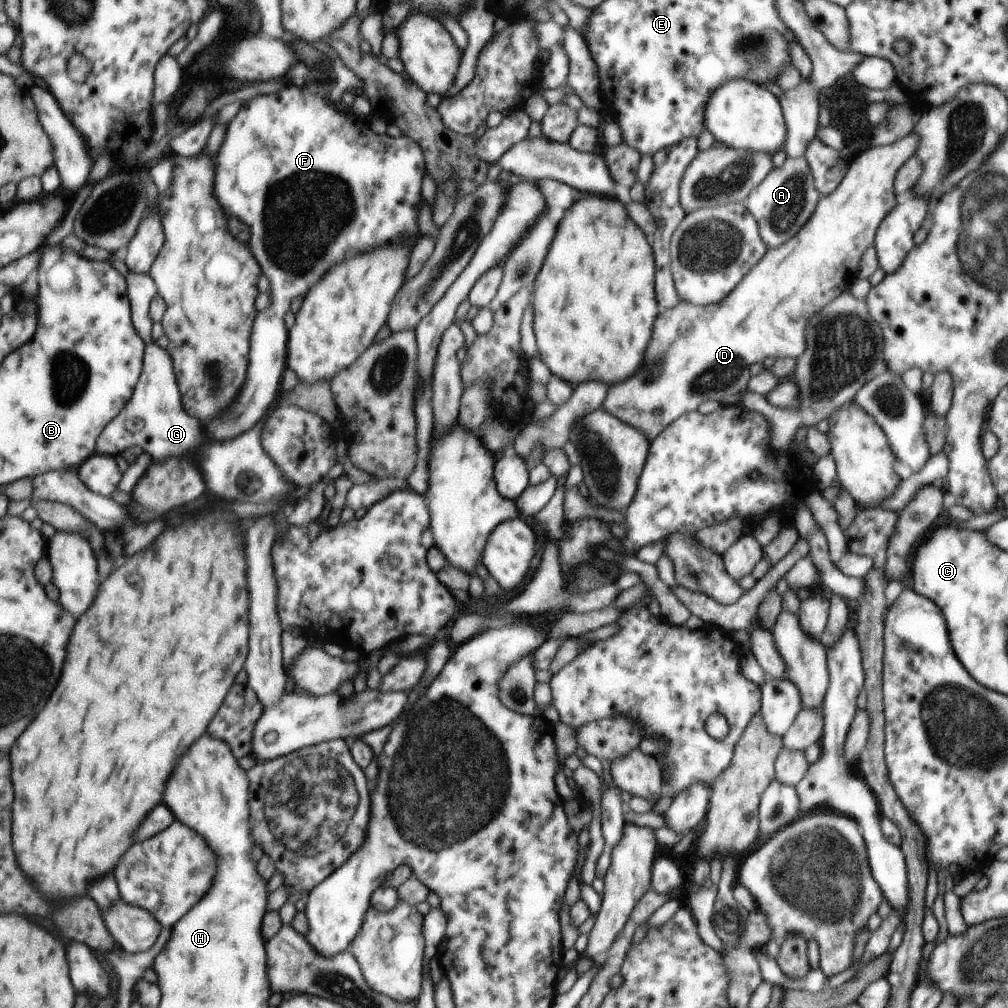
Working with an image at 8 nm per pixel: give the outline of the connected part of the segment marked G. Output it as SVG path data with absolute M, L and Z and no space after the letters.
M153 342L145 346L143 372L133 397L119 417L107 425L99 436L97 453L117 458L127 448L139 446L144 453L151 454L155 462L165 462L169 458L189 458L199 464L203 478L215 496L253 504L265 504L267 500L273 502L281 498L293 501L298 487L286 477L282 468L263 447L263 432L269 414L271 411L249 432L217 444L217 440L205 432L201 422L189 416L185 410L170 351Z

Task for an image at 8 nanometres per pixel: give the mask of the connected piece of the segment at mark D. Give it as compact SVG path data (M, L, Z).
M912 134L901 138L897 143L881 147L869 147L865 152L859 154L849 165L847 165L845 175L842 182L835 188L835 191L828 196L820 196L811 217L803 224L803 227L784 244L773 249L767 249L766 255L759 262L759 266L755 266L755 270L751 270L751 274L747 274L747 278L743 278L743 286L739 286L739 290L735 290L735 294L731 294L731 298L727 298L727 302L719 302L715 305L708 306L692 306L687 302L681 301L664 314L661 314L659 322L655 322L655 346L651 346L651 354L649 354L649 364L643 366L643 370L639 370L639 374L635 374L635 378L631 378L631 382L621 382L619 386L609 386L607 396L603 400L600 408L615 419L621 420L629 427L637 428L647 441L653 440L659 432L662 432L671 422L674 422L684 413L695 411L701 402L715 401L721 402L722 398L730 394L739 394L746 390L750 381L749 368L751 364L761 363L767 357L790 357L797 359L806 350L806 334L807 326L811 318L817 316L823 308L830 305L834 301L837 294L843 294L843 290L847 288L847 284L857 276L857 262L860 262L863 252L873 246L874 235L878 231L878 227L886 215L894 209L897 204L897 196L893 189L893 180L897 170L903 165L903 162L914 155L917 149L917 138Z

